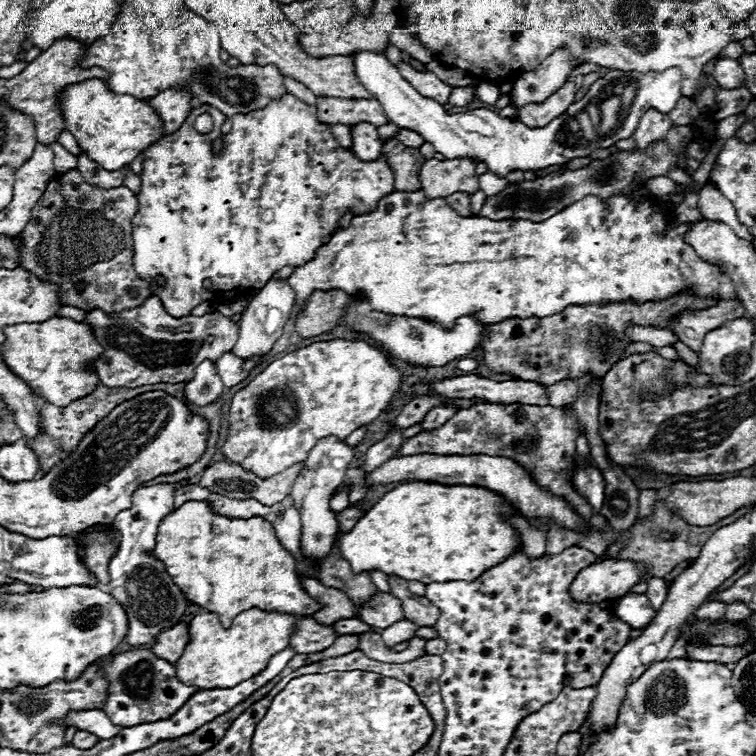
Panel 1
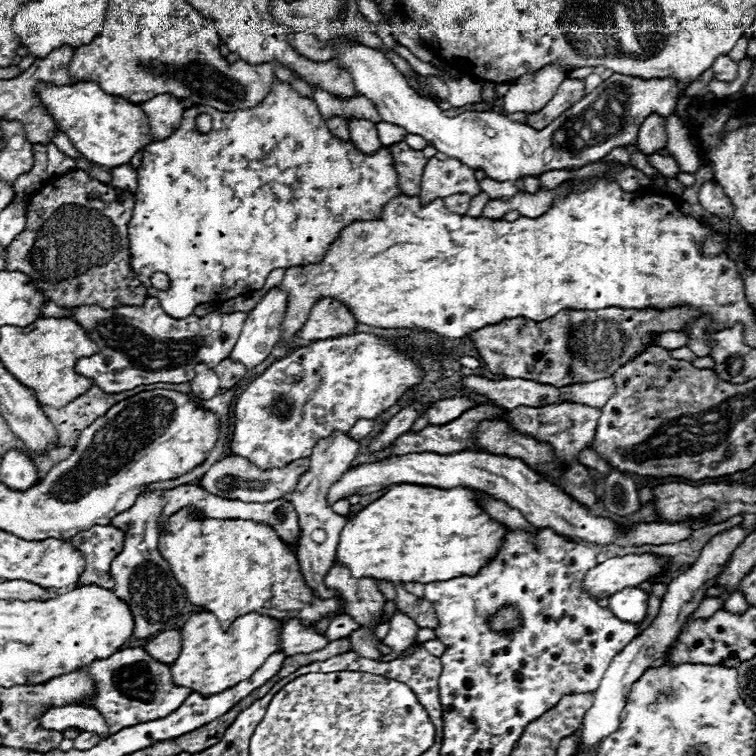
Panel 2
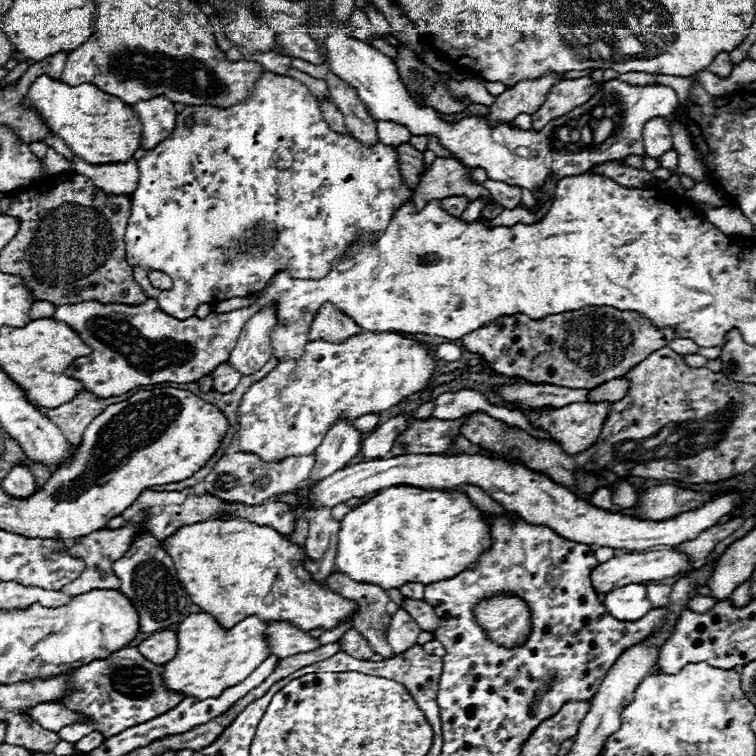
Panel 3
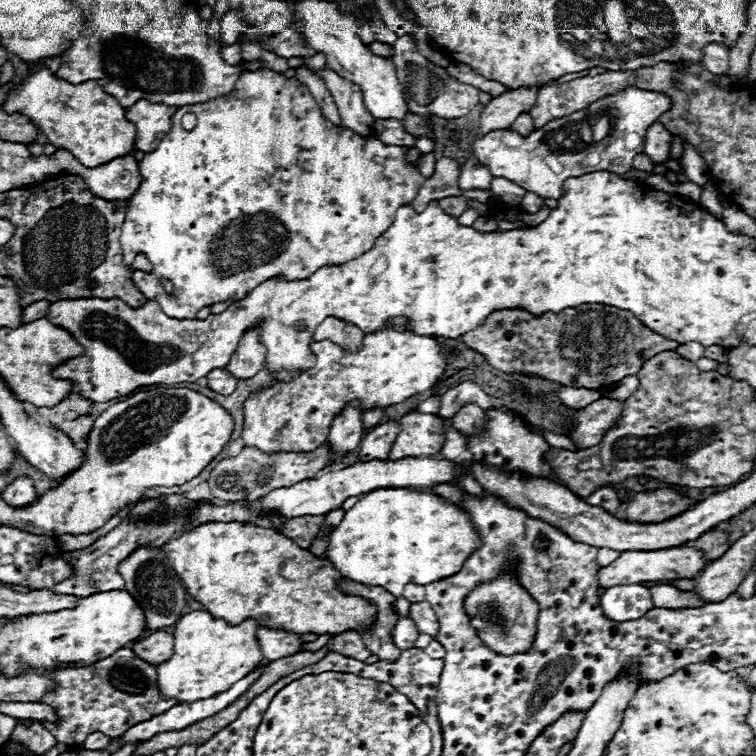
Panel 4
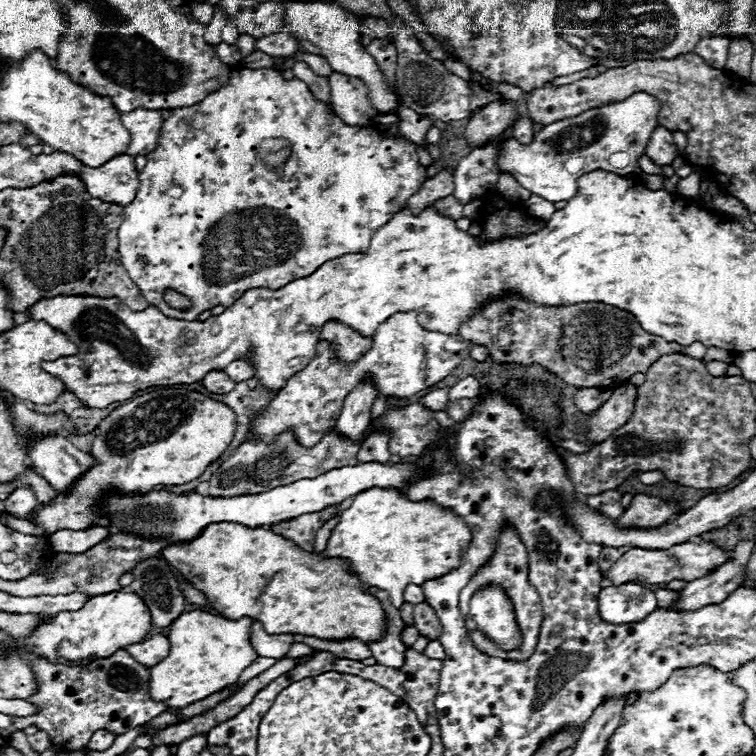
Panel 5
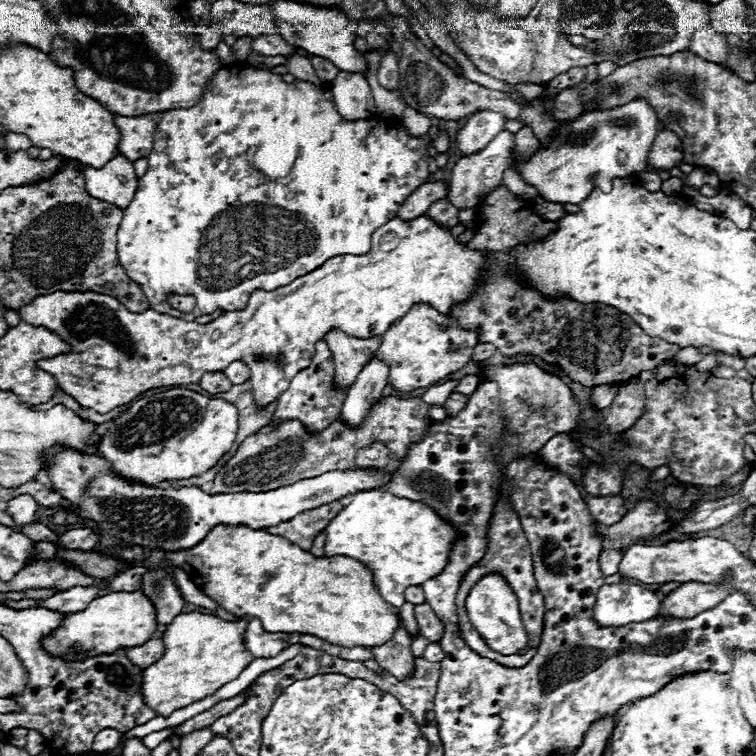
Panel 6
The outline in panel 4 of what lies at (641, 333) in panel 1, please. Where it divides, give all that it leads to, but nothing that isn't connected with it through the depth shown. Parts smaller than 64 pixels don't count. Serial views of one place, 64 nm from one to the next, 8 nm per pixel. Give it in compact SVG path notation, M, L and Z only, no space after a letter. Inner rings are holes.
M686 342L686 344L680 344L676 352L682 354L684 358L688 358L688 360L698 360L698 358L704 356L704 346L698 344L698 342Z

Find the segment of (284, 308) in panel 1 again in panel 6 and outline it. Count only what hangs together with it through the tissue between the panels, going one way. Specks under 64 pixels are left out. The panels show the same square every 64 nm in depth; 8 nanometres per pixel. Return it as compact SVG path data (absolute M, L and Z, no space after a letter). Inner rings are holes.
M238 360L232 362L230 366L226 366L222 372L226 374L226 378L228 378L232 384L242 384L242 382L246 382L246 380L250 378L248 366L246 366L244 362L238 362Z

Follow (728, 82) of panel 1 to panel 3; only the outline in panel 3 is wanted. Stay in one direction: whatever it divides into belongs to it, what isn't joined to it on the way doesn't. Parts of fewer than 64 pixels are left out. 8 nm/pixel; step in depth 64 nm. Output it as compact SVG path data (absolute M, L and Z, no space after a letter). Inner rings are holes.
M720 52L720 54L716 54L716 58L706 66L706 70L712 72L712 74L716 74L716 76L722 76L722 78L730 76L730 72L732 72L732 64L730 64L730 58L728 58L728 52Z

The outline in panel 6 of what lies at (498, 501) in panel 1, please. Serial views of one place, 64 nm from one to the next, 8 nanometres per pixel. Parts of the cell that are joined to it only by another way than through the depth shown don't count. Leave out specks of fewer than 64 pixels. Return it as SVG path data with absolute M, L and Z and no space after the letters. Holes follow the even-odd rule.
M364 490L356 492L354 500L326 526L324 556L348 556L368 566L374 572L374 582L382 598L400 608L406 602L404 590L408 586L420 586L444 570L454 540L456 530L444 524L426 504L382 490Z

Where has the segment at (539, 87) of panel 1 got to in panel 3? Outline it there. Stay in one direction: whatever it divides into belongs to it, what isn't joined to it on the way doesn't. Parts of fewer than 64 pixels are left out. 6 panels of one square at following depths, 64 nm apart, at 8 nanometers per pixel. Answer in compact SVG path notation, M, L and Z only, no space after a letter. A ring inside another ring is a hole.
M546 74L538 80L518 82L514 88L508 88L504 94L496 96L496 102L490 106L490 112L486 114L488 122L512 124L518 114L534 114L546 100L548 90L560 80L560 74Z

